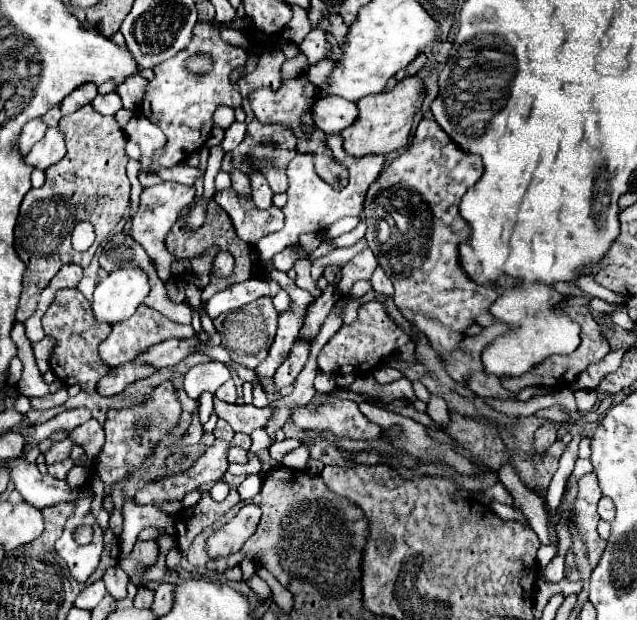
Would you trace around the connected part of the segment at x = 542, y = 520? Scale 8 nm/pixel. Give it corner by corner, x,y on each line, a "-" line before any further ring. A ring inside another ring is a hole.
503,467
499,471
499,479
505,485
505,489
509,491
509,495
513,497
513,507
519,509
527,523
533,527
533,531
539,535
539,541
543,545
551,545
551,533
549,533
549,515
545,509
543,499
535,497
535,493
527,491
519,479
519,475
515,475
515,471
511,467

